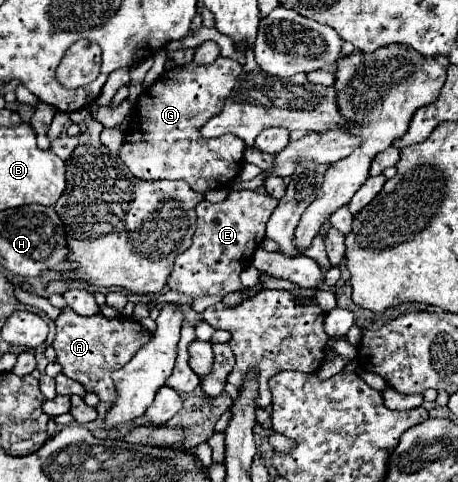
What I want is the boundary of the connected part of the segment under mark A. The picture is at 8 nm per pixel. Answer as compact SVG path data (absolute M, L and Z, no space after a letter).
M64 307L56 323L56 339L52 343L56 351L56 361L62 365L62 373L78 383L84 385L86 391L96 393L100 401L114 401L112 399L112 371L122 369L138 349L142 349L152 335L144 331L138 321L118 317L106 319L104 315L78 315L70 307Z

